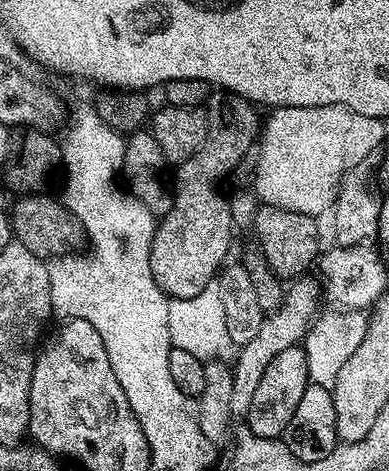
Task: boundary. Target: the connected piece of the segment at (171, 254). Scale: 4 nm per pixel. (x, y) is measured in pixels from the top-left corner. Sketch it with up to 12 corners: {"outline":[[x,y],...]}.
{"outline":[[215,90],[204,145],[176,167],[152,277],[196,297],[236,231],[222,182],[260,135],[259,108]]}

